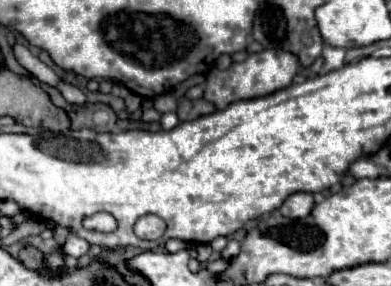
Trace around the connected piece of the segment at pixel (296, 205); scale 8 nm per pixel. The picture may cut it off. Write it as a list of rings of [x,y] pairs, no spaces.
[[[292,193],[280,207],[280,213],[292,219],[302,219],[310,213],[310,207],[314,205],[312,193]]]

